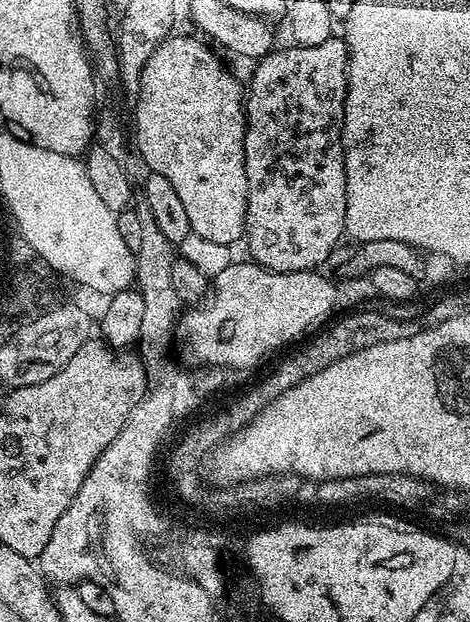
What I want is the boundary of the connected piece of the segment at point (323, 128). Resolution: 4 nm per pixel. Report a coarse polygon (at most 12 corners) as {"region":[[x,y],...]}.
{"region":[[347,41],[276,47],[245,88],[250,259],[344,239]]}

